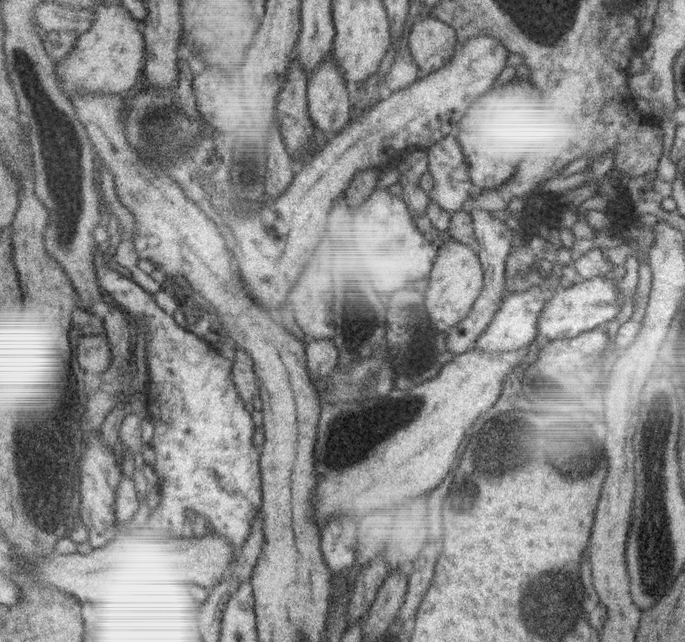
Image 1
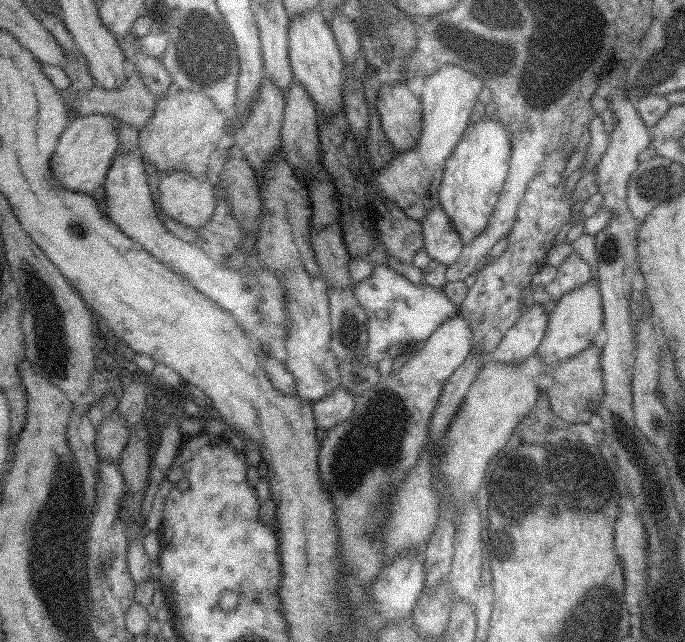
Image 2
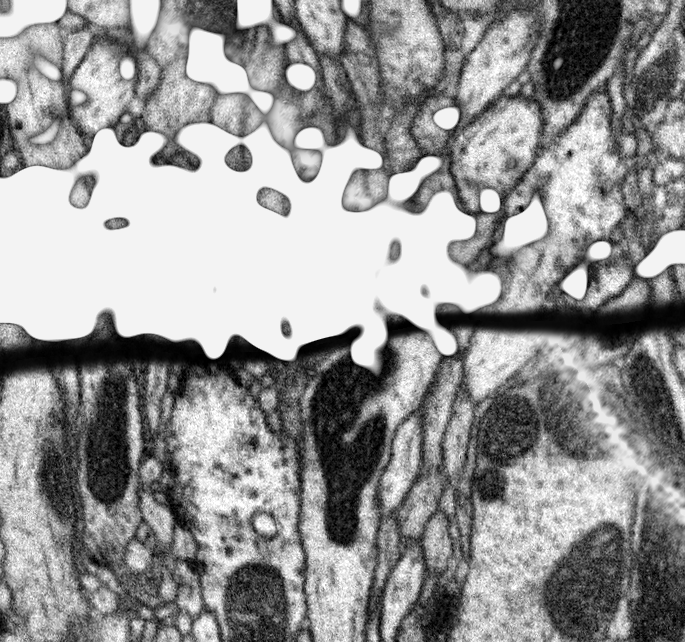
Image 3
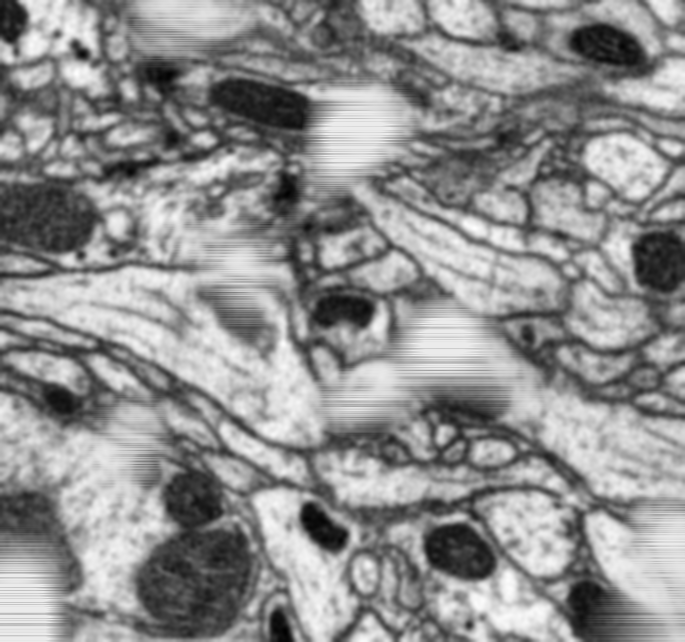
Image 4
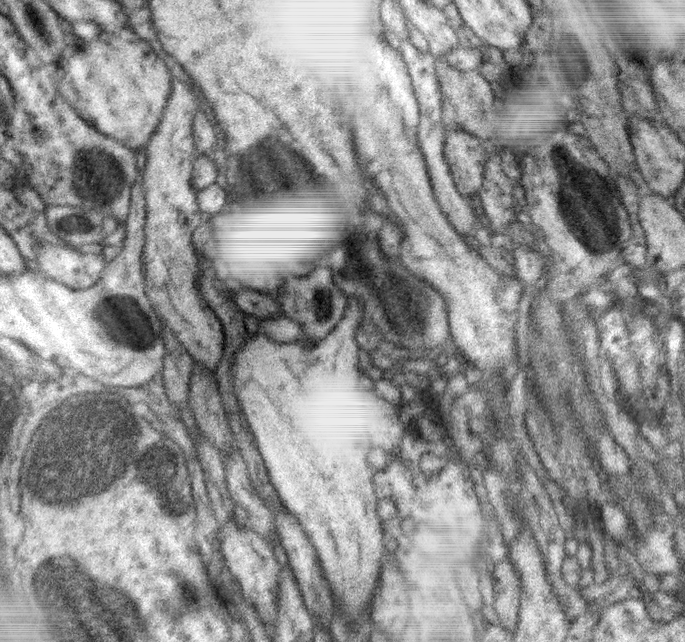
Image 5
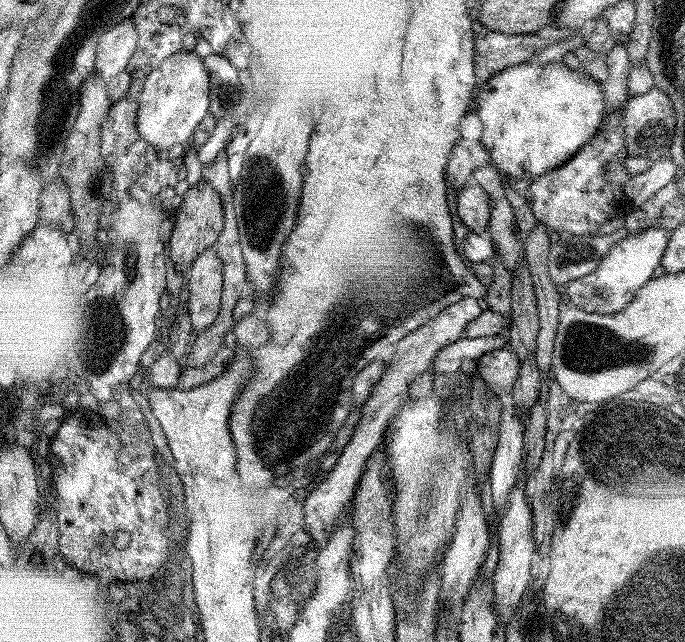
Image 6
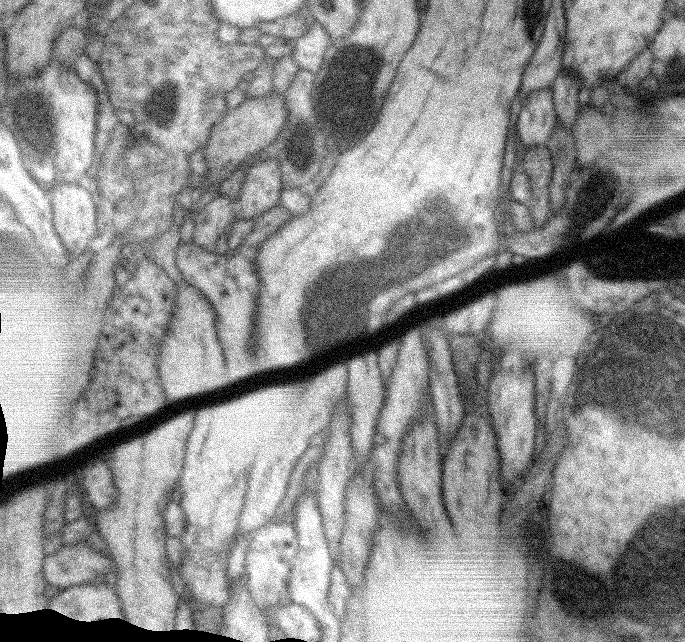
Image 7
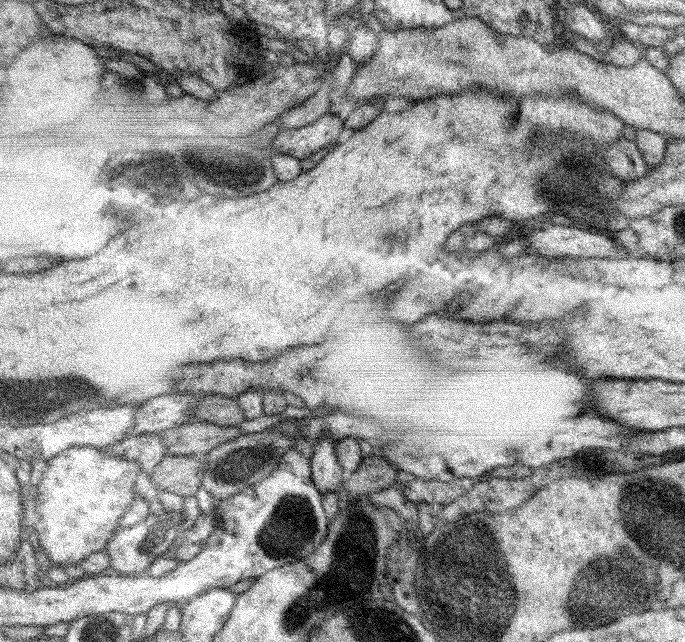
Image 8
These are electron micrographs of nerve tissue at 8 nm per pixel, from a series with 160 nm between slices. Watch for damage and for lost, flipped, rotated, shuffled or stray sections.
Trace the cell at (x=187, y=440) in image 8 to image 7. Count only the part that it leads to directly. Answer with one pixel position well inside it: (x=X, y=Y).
(x=560, y=145)

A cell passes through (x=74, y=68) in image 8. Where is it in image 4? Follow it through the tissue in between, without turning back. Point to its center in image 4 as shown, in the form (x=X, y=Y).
(x=634, y=169)

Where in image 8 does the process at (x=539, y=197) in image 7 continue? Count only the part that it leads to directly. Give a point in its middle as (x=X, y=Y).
(x=220, y=410)

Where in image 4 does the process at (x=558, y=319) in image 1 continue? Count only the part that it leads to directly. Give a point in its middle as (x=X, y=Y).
(x=367, y=641)

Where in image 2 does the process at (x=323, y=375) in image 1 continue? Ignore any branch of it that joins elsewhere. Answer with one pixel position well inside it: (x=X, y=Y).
(x=336, y=406)

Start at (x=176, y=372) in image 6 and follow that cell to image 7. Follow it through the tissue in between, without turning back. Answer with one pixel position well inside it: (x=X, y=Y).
(x=215, y=218)

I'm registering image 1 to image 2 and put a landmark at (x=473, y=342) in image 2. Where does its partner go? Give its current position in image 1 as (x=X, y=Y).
(x=481, y=293)

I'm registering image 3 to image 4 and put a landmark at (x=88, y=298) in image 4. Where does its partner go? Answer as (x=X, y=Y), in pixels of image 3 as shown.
(x=330, y=572)

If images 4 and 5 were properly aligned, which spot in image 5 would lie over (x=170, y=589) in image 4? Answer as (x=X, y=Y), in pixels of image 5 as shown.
(x=66, y=477)

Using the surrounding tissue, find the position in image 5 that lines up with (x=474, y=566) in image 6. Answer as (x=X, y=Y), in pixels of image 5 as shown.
(x=274, y=508)

